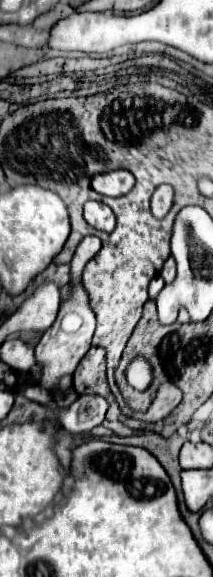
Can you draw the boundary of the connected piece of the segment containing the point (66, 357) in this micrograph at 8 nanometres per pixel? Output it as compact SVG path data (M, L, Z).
M87 236L81 240L81 244L77 246L77 252L71 260L71 296L69 300L61 302L57 320L53 322L53 326L41 336L41 342L35 346L35 362L41 366L41 380L39 384L45 390L53 390L57 386L57 382L67 376L73 374L77 364L81 362L81 358L85 356L85 352L91 348L91 338L95 332L95 314L89 306L89 294L85 292L83 284L81 284L81 272L85 262L89 260L89 256L93 256L93 252L97 252L101 248L101 240L97 236Z

